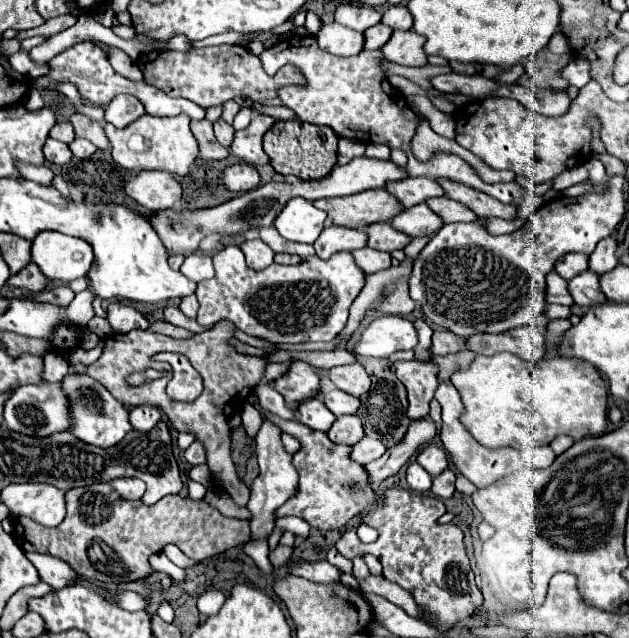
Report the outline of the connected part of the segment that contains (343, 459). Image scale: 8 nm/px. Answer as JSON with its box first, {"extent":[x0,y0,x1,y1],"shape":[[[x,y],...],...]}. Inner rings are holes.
{"extent":[253,397,377,530],"shape":[[[257,397],[253,400],[253,405],[266,419],[275,422],[283,432],[295,436],[303,446],[293,456],[293,464],[299,472],[299,492],[293,498],[289,498],[289,502],[285,502],[275,512],[275,520],[279,520],[283,516],[297,516],[297,518],[303,518],[313,528],[339,530],[351,518],[355,518],[357,514],[361,514],[377,504],[377,496],[367,482],[365,468],[349,458],[349,452],[351,452],[349,446],[333,444],[325,432],[311,430],[311,428],[303,426],[301,422],[281,420],[278,416],[265,412]]]}

